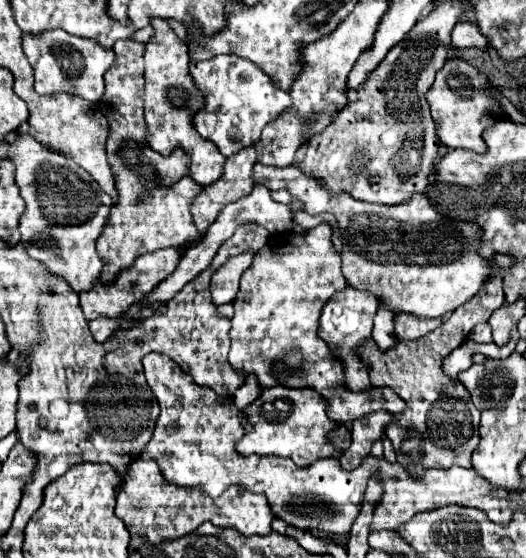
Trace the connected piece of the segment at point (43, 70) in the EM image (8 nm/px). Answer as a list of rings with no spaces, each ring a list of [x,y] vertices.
[[[64,30],[42,32],[42,36],[22,36],[22,48],[34,68],[34,90],[38,94],[72,94],[88,102],[98,102],[104,92],[104,74],[114,62],[114,50],[102,48],[98,42],[72,36]]]

